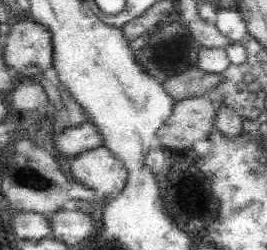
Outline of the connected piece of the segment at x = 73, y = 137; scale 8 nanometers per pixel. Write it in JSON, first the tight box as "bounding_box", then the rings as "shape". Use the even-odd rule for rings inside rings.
{"bounding_box":[57,120,106,163],"shape":[[[93,120],[85,122],[80,128],[64,130],[57,141],[57,148],[63,154],[62,162],[64,163],[81,153],[102,146],[106,146],[106,137],[104,137],[104,132],[96,127],[96,123]]]}

